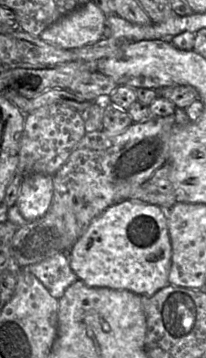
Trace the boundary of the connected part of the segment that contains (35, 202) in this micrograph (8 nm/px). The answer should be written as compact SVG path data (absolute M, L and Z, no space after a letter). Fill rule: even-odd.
M34 173L22 178L16 205L26 221L31 222L45 215L52 199L52 175Z

